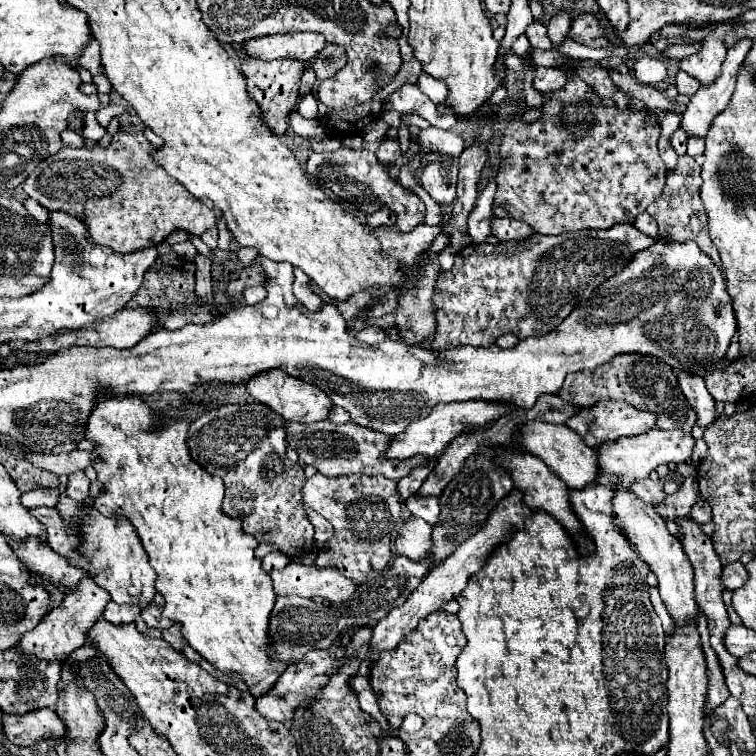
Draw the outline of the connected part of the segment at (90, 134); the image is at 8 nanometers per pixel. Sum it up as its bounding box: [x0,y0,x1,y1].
[81,112,106,141]

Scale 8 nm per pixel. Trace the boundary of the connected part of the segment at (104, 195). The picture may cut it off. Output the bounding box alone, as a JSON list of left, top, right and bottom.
[22,130,216,254]

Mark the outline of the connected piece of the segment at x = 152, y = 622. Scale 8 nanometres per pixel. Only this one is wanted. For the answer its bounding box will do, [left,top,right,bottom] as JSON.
[142,594,172,630]

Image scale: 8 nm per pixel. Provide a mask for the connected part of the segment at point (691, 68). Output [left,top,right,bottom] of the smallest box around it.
[680,24,734,86]

